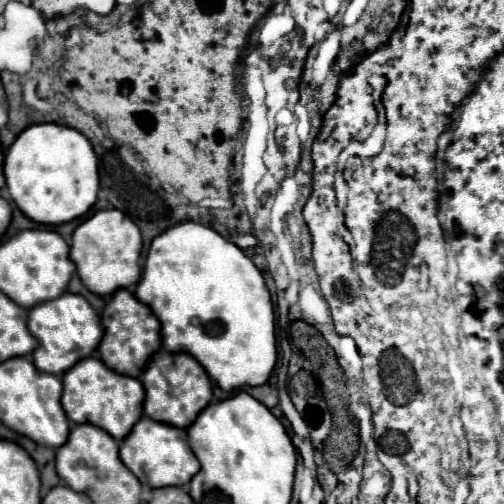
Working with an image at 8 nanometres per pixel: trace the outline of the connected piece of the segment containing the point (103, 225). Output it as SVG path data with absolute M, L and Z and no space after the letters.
M107 208L95 212L89 220L79 224L71 238L69 258L77 266L81 282L99 296L111 296L119 288L127 288L139 282L141 278L141 232L135 222L125 216L121 210Z

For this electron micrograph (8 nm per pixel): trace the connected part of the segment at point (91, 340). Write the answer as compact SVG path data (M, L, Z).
M65 292L57 300L47 300L29 310L29 322L27 322L31 334L37 338L37 348L33 350L31 358L33 364L49 374L61 376L63 370L69 370L79 358L93 356L93 352L99 346L99 338L103 336L103 328L99 322L99 316L93 312L89 302L79 296Z

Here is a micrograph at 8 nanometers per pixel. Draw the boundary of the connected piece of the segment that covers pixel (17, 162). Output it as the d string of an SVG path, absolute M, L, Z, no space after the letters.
M31 124L5 156L5 178L11 200L37 224L63 224L83 216L97 200L99 168L93 146L85 134L59 124Z

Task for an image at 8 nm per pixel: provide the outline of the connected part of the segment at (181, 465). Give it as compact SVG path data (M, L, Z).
M143 416L131 430L131 434L121 440L119 456L123 464L139 478L141 484L147 484L149 488L159 486L183 486L199 472L199 462L191 454L191 448L187 446L185 432L175 426L167 426L163 422L155 422L147 416Z

